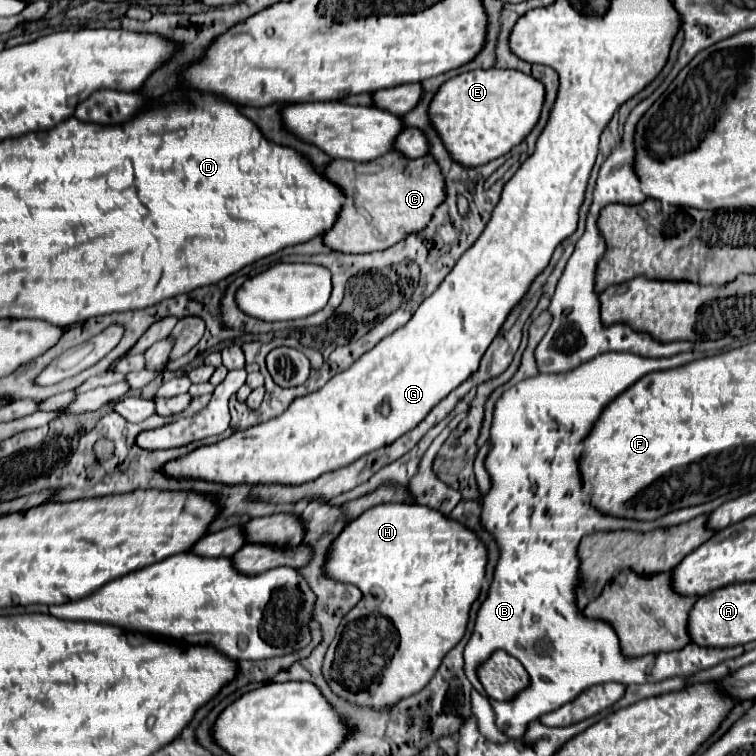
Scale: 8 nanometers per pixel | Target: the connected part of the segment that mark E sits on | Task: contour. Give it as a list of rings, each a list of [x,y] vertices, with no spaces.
[[[472,70],[444,82],[430,104],[430,120],[462,166],[482,166],[508,154],[536,126],[546,100],[544,84],[518,70]]]

